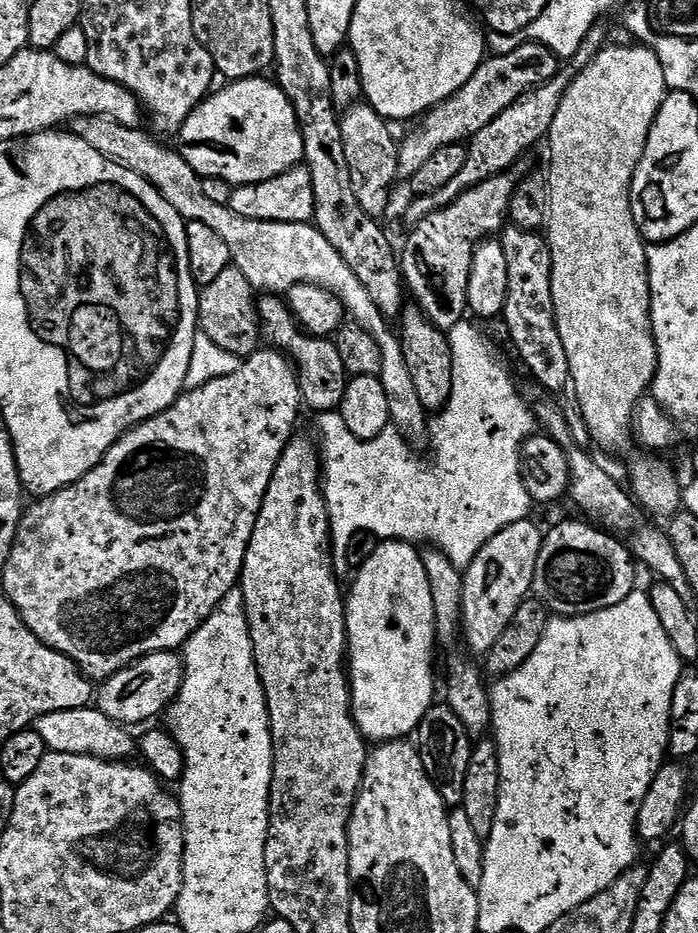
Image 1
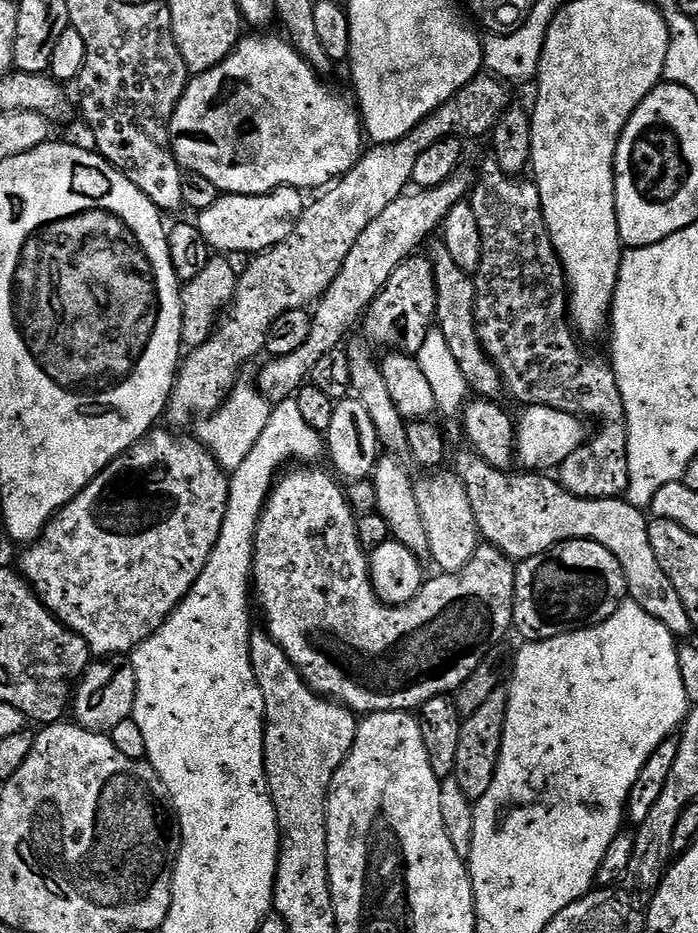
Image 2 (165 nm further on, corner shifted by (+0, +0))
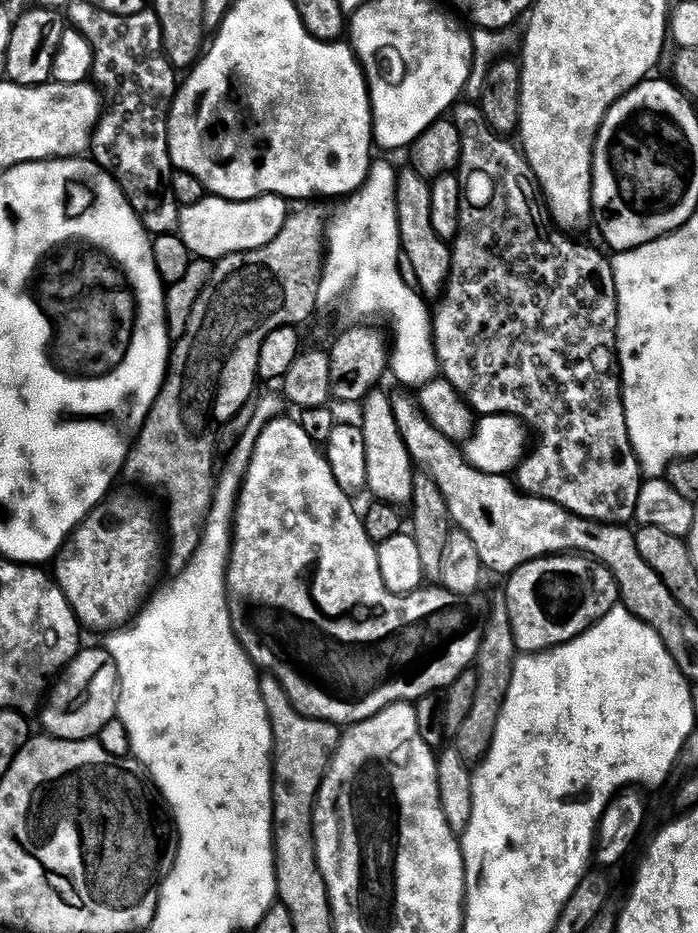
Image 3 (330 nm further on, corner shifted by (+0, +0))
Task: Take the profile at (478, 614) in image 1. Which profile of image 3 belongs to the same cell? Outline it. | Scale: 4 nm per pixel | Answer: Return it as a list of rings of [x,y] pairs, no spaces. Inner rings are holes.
[[[281,418],[271,420],[262,430],[258,442],[254,446],[254,454],[250,458],[250,466],[244,475],[244,484],[236,501],[236,515],[232,529],[232,553],[228,559],[228,609],[230,622],[234,626],[234,634],[238,642],[246,650],[257,669],[275,676],[276,681],[286,690],[290,702],[304,716],[315,720],[329,720],[337,726],[351,726],[386,710],[392,704],[403,704],[421,700],[423,696],[431,696],[441,690],[447,690],[464,672],[475,665],[476,655],[482,642],[482,620],[467,608],[461,597],[448,592],[442,586],[424,586],[406,596],[394,594],[382,582],[382,574],[376,566],[376,549],[378,544],[367,536],[361,513],[356,513],[352,505],[353,497],[338,486],[334,478],[334,470],[330,466],[327,455],[306,435],[306,430],[295,419]]]

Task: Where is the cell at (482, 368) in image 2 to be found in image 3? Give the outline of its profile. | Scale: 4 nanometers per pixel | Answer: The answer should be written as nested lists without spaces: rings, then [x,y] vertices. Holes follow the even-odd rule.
[[[410,166],[399,169],[396,177],[396,209],[398,210],[398,230],[400,246],[406,257],[406,264],[412,267],[416,275],[415,283],[425,297],[439,297],[448,282],[452,269],[452,250],[449,241],[443,240],[434,230],[434,222],[430,218],[430,194],[432,186],[422,174],[418,174]]]

